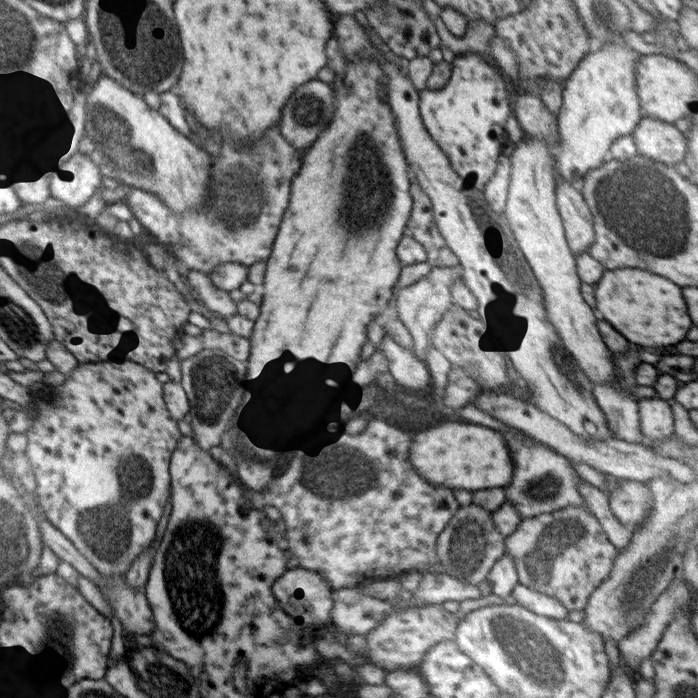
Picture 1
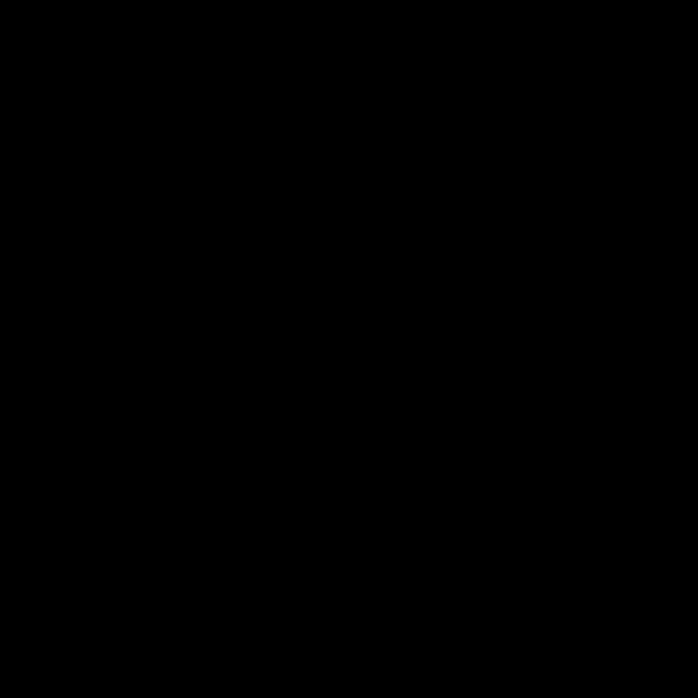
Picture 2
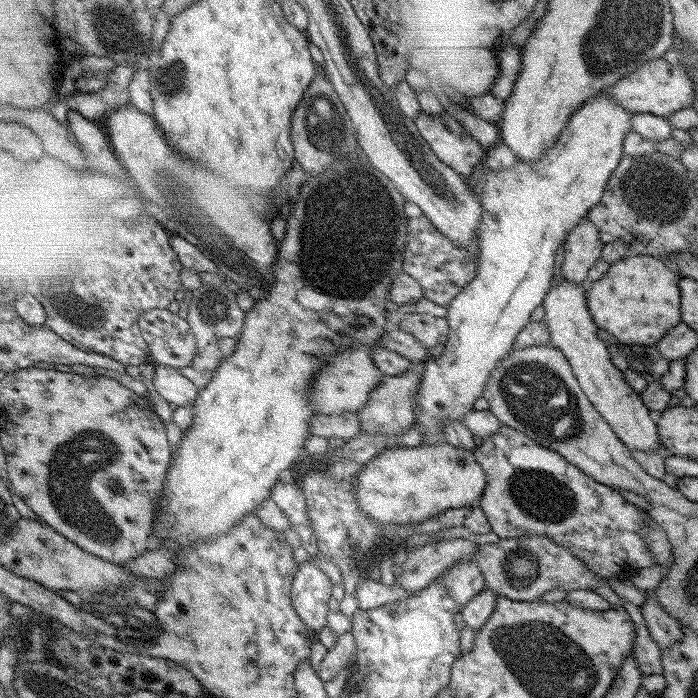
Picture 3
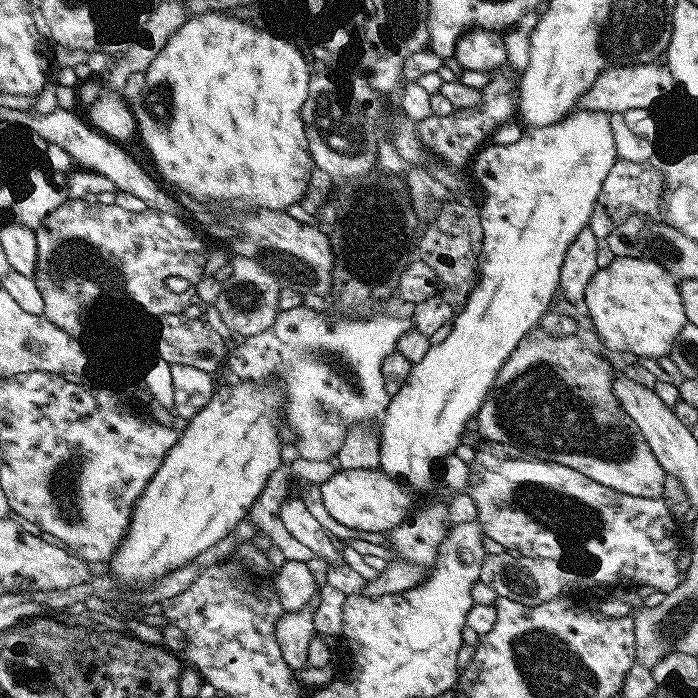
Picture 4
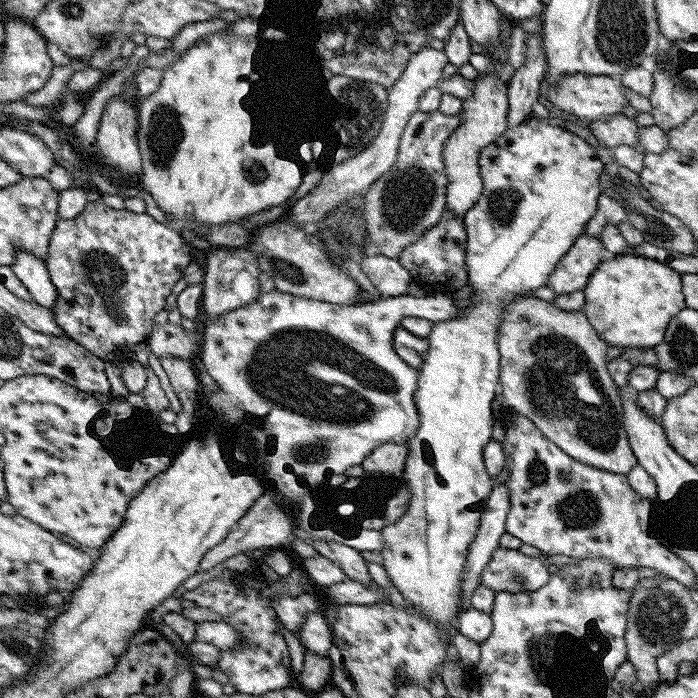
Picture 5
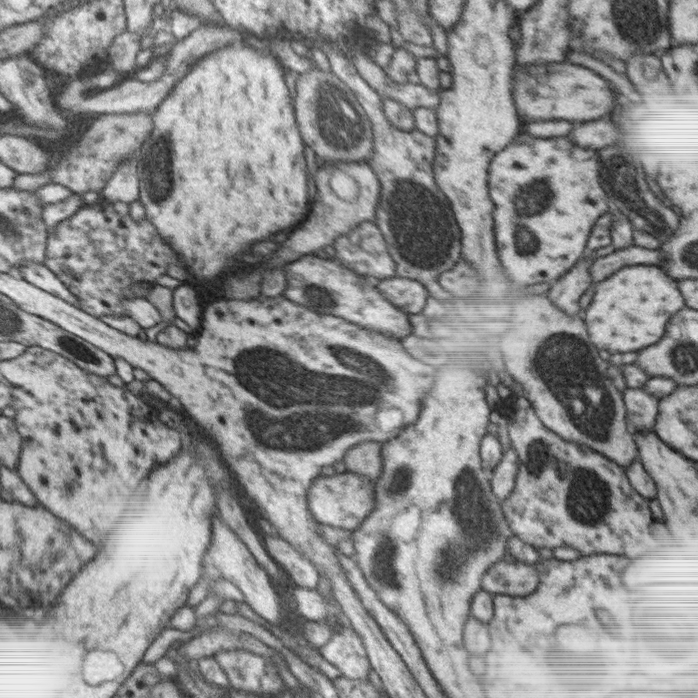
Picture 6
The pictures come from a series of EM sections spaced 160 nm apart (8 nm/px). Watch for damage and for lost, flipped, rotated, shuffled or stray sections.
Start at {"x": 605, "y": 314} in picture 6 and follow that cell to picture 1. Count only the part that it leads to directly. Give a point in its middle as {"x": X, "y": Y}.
{"x": 645, "y": 308}

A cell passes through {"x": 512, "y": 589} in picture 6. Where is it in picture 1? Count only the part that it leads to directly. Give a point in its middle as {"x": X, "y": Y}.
{"x": 566, "y": 556}

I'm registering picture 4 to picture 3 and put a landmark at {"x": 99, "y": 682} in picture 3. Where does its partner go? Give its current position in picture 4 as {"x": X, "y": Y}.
{"x": 96, "y": 682}

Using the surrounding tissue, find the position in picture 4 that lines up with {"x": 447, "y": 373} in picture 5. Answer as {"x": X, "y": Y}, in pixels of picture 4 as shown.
{"x": 427, "y": 394}

